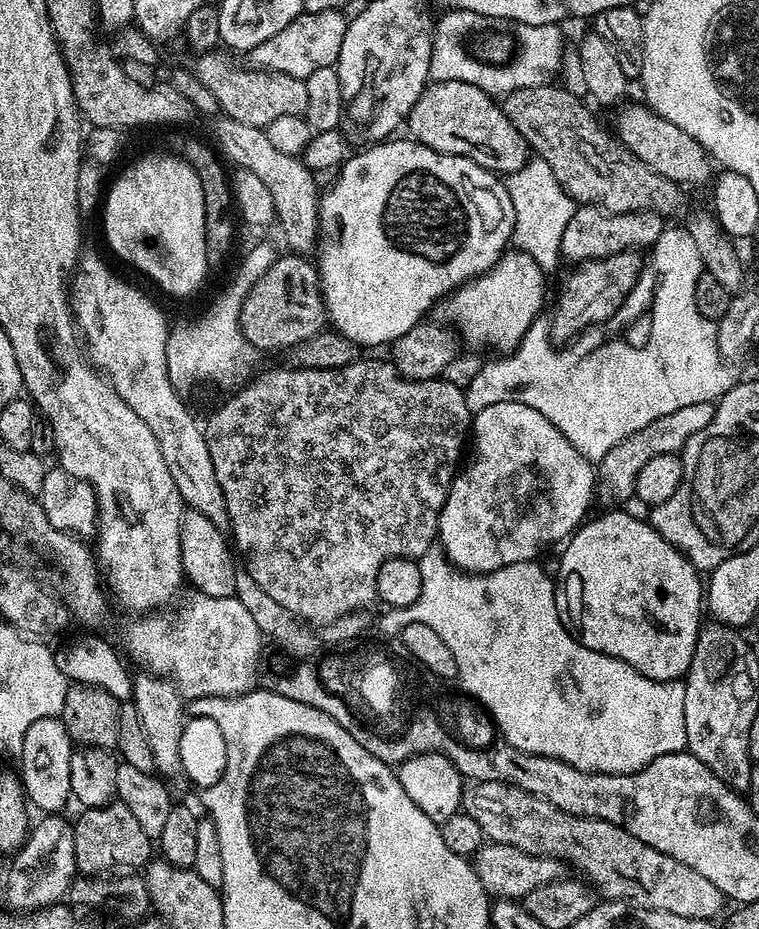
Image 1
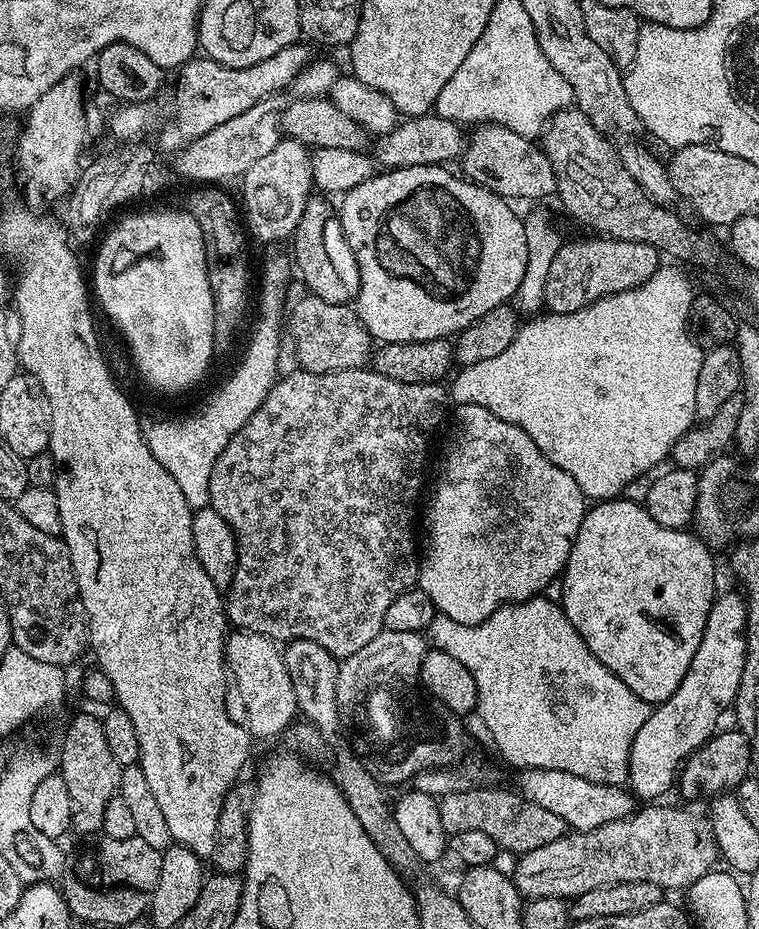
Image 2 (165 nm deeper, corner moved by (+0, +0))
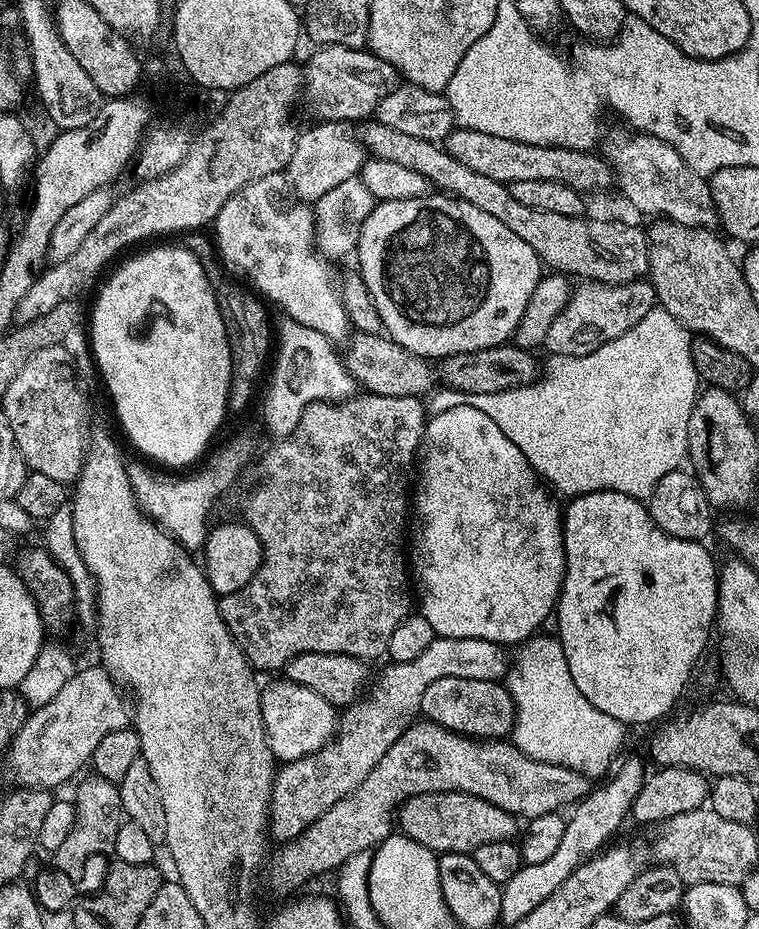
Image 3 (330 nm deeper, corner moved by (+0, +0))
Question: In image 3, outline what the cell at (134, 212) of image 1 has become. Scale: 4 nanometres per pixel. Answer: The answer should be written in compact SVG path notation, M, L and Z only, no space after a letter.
M172 242L161 243L164 244L161 246L161 248L145 247L143 250L140 250L145 250L145 252L137 251L135 254L132 254L137 254L137 256L129 255L127 257L127 259L129 258L129 260L126 261L125 264L122 265L121 268L118 269L117 272L114 273L113 276L110 277L104 285L102 285L103 283L99 285L99 288L101 287L100 293L97 294L96 305L94 305L92 308L92 352L94 355L96 355L96 364L98 367L100 367L100 376L102 379L104 379L104 384L106 387L108 387L109 394L112 395L112 404L114 407L116 407L116 416L118 419L120 419L120 424L122 427L124 427L124 432L126 435L128 435L129 442L132 443L133 446L136 447L142 455L149 456L149 458L144 457L147 458L149 461L157 460L157 462L152 462L155 462L157 465L163 466L165 469L168 470L184 470L187 469L184 468L187 466L187 464L193 463L192 465L195 465L197 463L197 461L195 462L195 460L198 459L204 451L206 451L205 453L209 451L208 443L210 443L211 440L215 438L216 431L219 430L220 423L222 423L224 420L224 412L227 413L229 411L228 391L230 390L230 382L232 381L232 355L230 354L230 342L228 341L228 335L226 334L226 326L224 325L224 319L222 318L222 314L220 313L220 307L218 306L218 302L216 301L216 289L214 287L213 281L206 274L206 270L202 266L202 262L198 262L198 258L195 254L192 253L192 251L189 250L189 248L183 247L179 243L176 243L177 245L168 243Z

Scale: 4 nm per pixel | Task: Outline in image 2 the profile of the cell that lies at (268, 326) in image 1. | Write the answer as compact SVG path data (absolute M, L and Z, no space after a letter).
M305 294L300 300L291 305L286 316L286 336L290 341L290 347L295 353L296 363L303 371L314 374L326 374L327 372L337 372L338 370L354 370L363 368L372 359L374 351L374 341L366 330L366 326L360 321L360 315L351 303L335 305L324 302L320 298Z

